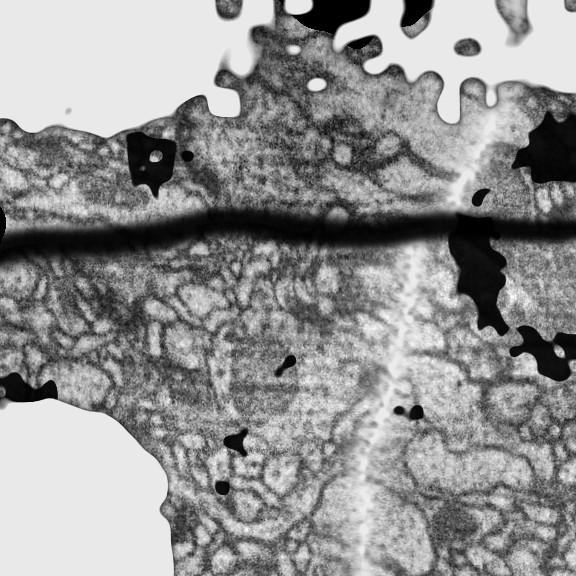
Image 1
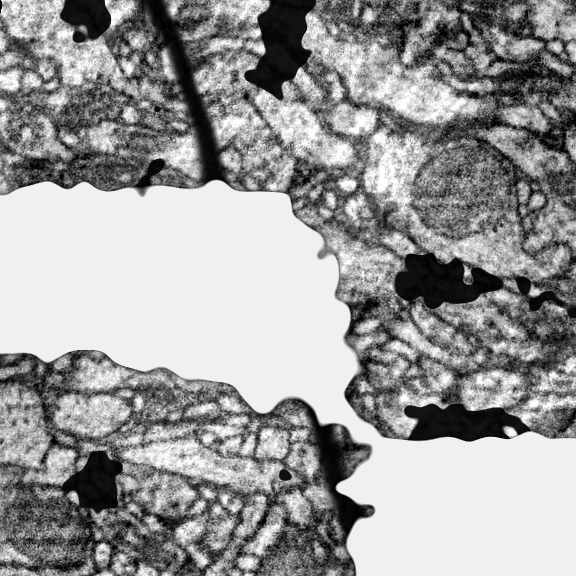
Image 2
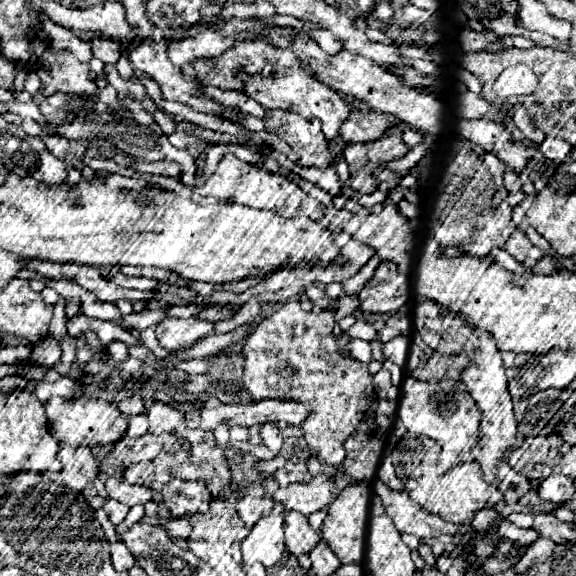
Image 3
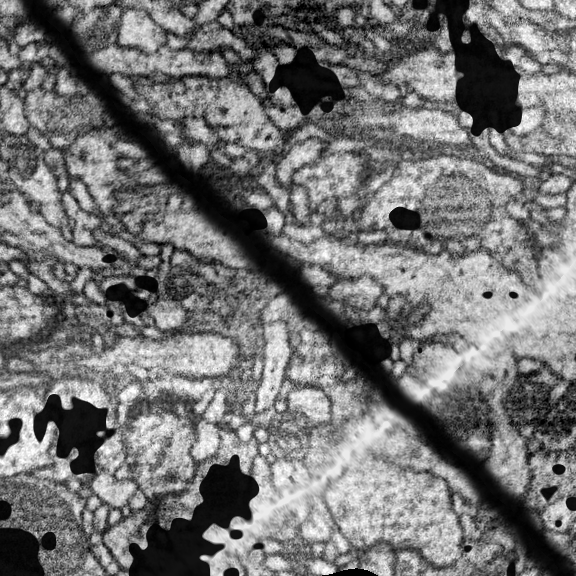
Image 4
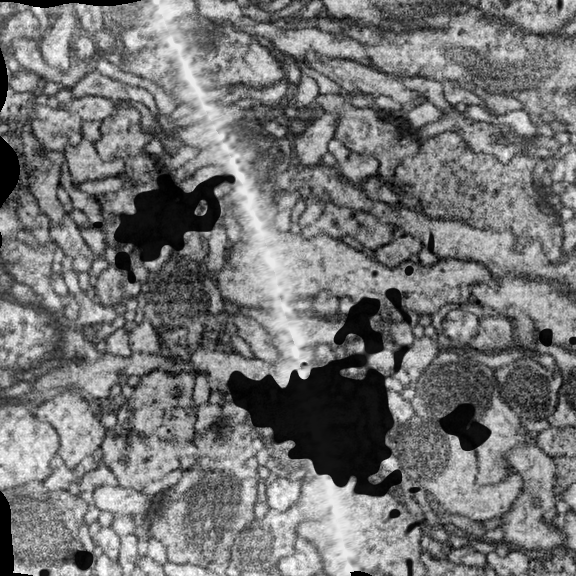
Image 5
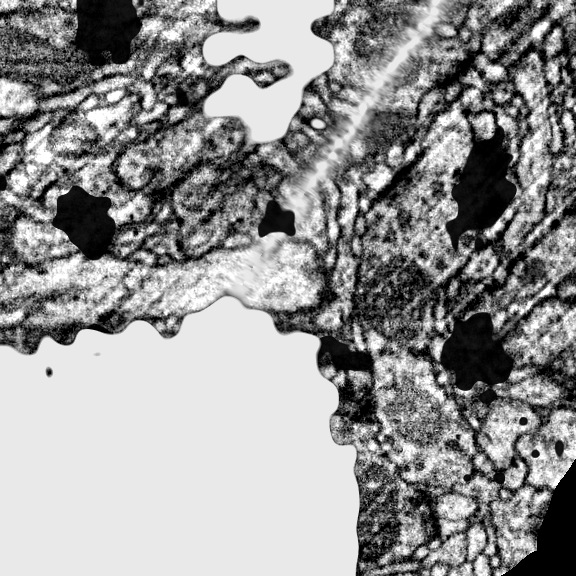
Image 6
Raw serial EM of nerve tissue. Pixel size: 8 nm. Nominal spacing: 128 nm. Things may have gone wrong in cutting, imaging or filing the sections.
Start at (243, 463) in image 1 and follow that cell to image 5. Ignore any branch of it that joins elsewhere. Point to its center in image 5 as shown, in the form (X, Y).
(252, 331)

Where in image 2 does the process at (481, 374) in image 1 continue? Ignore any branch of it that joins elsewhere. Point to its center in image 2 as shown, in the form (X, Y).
(437, 379)

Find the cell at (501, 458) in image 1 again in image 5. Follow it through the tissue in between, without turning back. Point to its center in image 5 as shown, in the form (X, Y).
(443, 462)

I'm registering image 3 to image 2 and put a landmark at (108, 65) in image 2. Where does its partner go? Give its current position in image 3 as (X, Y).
(83, 78)

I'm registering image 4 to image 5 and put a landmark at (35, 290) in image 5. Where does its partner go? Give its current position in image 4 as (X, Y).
(36, 277)

